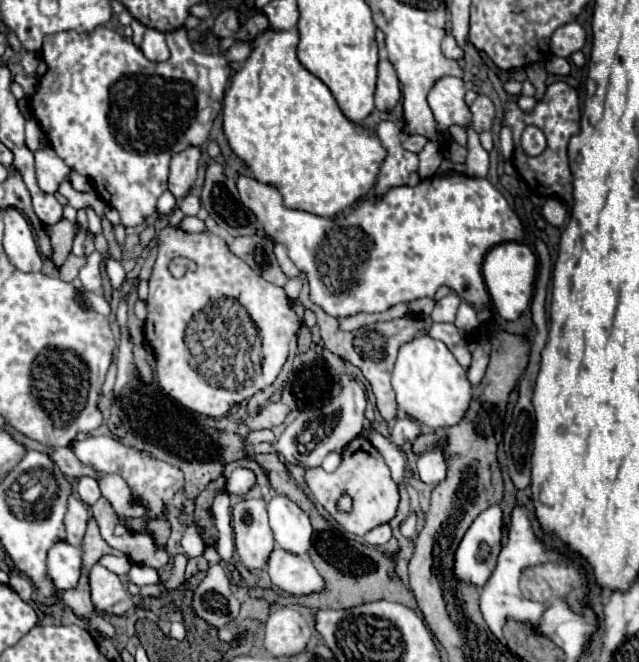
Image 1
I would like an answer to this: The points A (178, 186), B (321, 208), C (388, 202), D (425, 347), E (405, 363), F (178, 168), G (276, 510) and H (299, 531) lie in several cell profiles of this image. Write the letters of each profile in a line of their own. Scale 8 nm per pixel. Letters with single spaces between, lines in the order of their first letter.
A F
B
C
D E
G H

